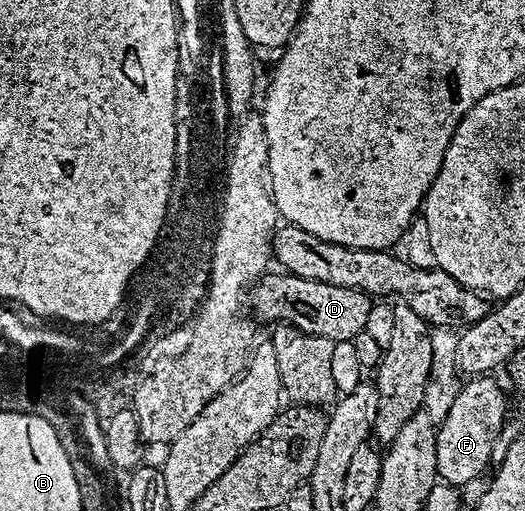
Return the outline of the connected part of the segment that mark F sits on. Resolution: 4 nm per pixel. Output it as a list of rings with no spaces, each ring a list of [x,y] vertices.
[[[484,374],[468,379],[454,393],[451,405],[446,405],[437,424],[437,476],[444,484],[462,486],[475,480],[491,464],[493,438],[502,429],[509,416],[507,400],[499,384],[490,375]]]

